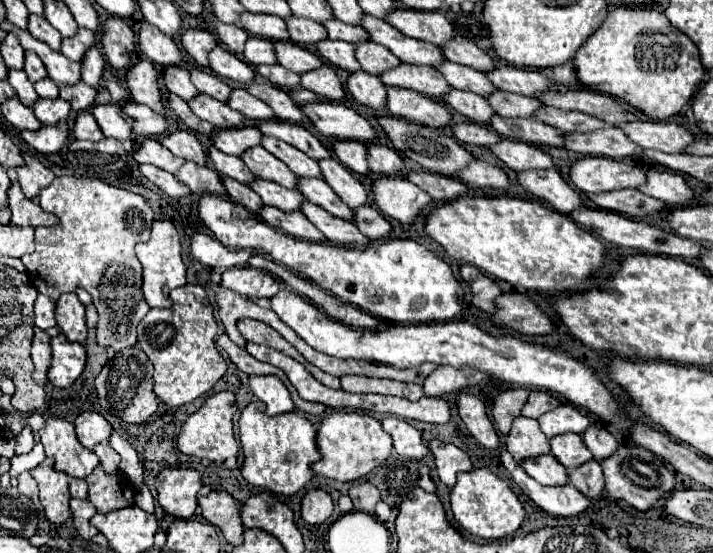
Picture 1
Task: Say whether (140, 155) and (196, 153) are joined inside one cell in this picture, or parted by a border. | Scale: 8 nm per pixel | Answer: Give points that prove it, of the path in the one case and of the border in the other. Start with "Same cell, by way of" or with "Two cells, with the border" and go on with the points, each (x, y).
Two cells, with the border (155, 138), (163, 147), (171, 151), (173, 155), (182, 157), (186, 161)

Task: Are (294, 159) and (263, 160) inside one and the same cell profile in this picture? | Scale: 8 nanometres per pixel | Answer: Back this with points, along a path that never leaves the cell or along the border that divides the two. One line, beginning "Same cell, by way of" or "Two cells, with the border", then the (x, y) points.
Two cells, with the border (260, 144), (261, 147), (264, 147), (269, 153), (272, 153), (277, 159), (285, 163), (297, 177)

